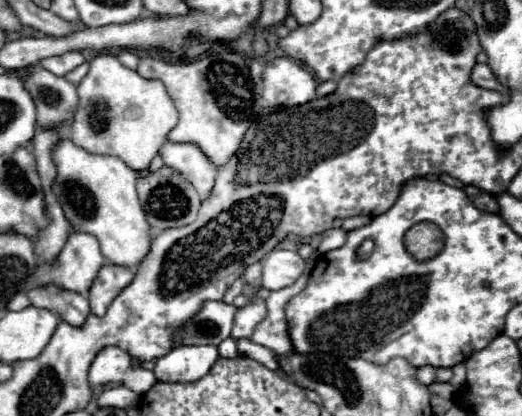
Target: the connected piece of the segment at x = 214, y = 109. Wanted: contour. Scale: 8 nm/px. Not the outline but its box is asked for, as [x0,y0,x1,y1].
[137,50,257,166]

